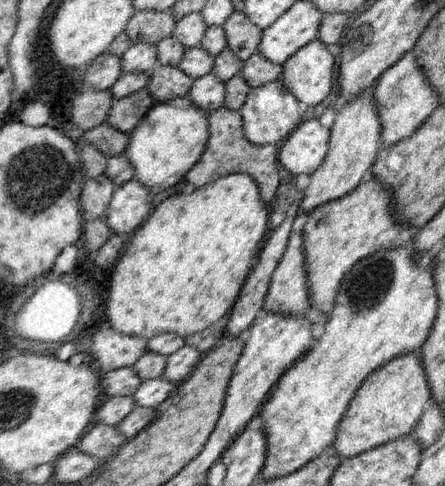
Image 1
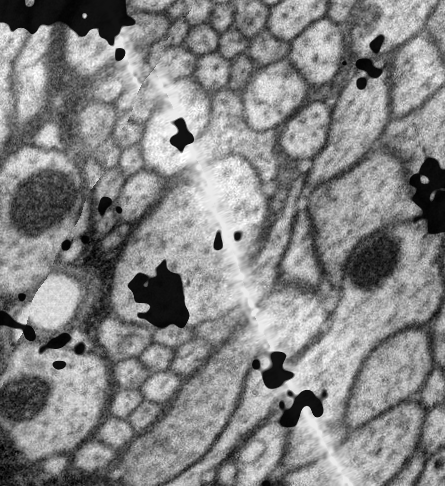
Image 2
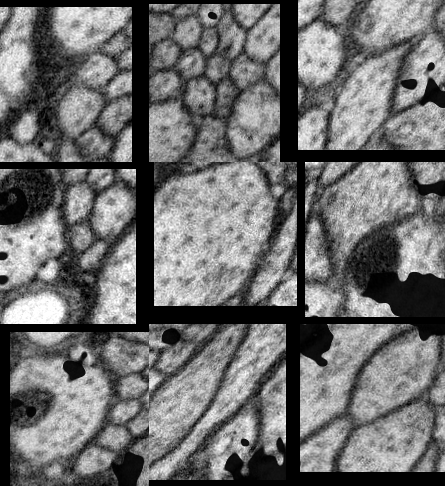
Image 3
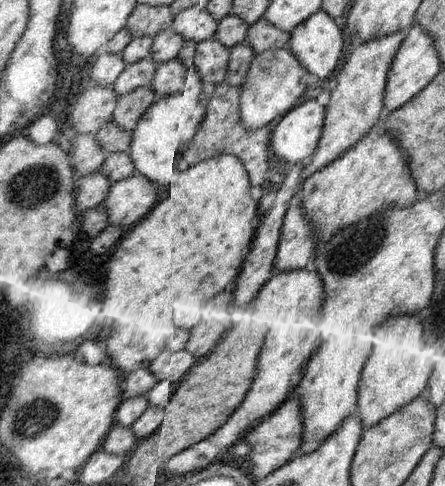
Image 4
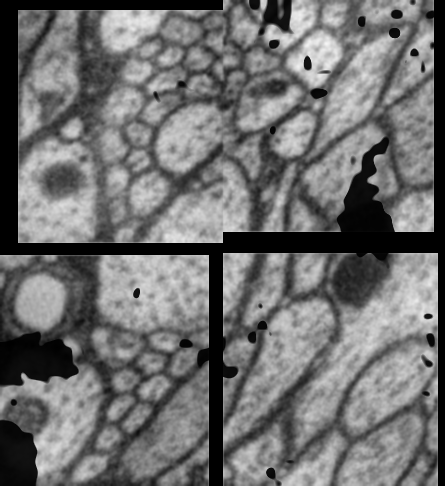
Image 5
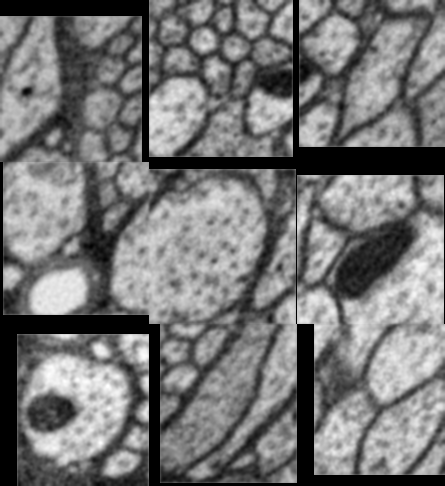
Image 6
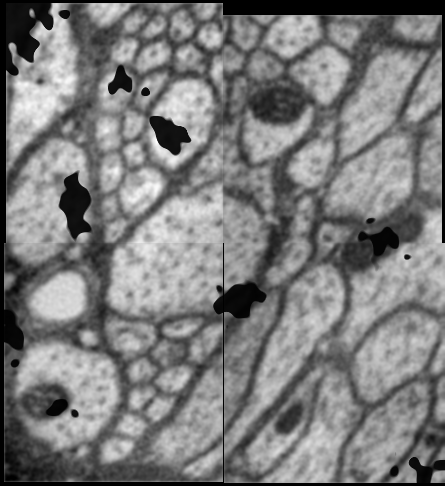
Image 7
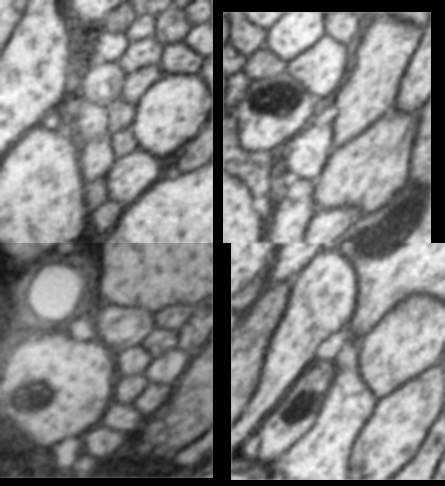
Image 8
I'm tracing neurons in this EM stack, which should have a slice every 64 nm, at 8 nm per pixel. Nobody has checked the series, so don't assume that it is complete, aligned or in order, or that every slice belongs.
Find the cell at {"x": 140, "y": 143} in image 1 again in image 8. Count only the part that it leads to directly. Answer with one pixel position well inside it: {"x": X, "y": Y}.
{"x": 171, "y": 113}

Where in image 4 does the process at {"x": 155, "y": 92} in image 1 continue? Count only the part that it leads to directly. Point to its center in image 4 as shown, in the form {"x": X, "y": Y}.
{"x": 172, "y": 78}

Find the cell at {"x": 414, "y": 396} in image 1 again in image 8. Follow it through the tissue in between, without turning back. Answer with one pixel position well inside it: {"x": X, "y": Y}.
{"x": 411, "y": 339}

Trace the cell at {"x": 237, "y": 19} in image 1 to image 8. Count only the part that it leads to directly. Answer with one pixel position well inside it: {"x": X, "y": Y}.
{"x": 244, "y": 37}

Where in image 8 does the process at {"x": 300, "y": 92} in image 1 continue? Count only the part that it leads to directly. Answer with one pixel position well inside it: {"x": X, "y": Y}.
{"x": 320, "y": 69}

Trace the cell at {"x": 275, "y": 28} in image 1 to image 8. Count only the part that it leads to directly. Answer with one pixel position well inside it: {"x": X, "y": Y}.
{"x": 305, "y": 24}

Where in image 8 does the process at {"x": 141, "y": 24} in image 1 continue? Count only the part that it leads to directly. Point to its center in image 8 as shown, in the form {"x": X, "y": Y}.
{"x": 152, "y": 2}

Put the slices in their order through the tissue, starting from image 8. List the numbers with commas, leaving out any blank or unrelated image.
8, 7, 6, 5, 4, 3, 2, 1

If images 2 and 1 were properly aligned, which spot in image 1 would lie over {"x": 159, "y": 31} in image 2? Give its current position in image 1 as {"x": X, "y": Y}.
{"x": 166, "y": 26}

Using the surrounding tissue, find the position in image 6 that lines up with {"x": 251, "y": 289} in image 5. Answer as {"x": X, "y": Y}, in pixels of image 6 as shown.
{"x": 255, "y": 282}

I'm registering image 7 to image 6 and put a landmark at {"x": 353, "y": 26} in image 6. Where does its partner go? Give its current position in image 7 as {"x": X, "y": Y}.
{"x": 343, "y": 61}

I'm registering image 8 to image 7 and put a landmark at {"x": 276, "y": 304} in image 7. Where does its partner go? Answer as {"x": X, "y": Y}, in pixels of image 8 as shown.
{"x": 277, "y": 307}

